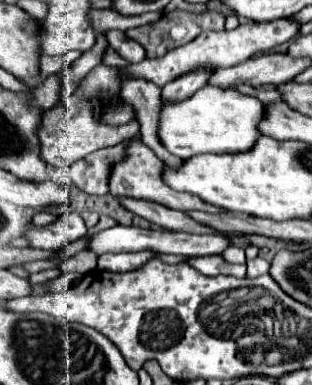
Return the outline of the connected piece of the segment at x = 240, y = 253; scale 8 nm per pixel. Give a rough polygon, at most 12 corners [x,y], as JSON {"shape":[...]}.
{"shape":[[227,248],[221,254],[227,262],[245,264],[245,250]]}

